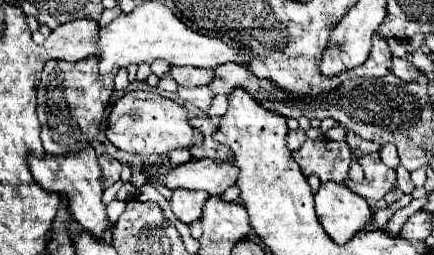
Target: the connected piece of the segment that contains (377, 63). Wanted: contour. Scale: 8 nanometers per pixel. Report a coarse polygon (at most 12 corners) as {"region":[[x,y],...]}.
{"region":[[381,35],[373,37],[369,59],[357,67],[357,77],[391,73],[391,53]]}

